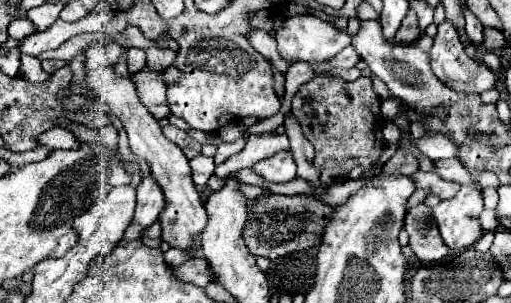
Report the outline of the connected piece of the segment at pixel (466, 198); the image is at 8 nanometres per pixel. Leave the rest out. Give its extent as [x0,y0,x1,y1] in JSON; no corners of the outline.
[433,184,483,250]

